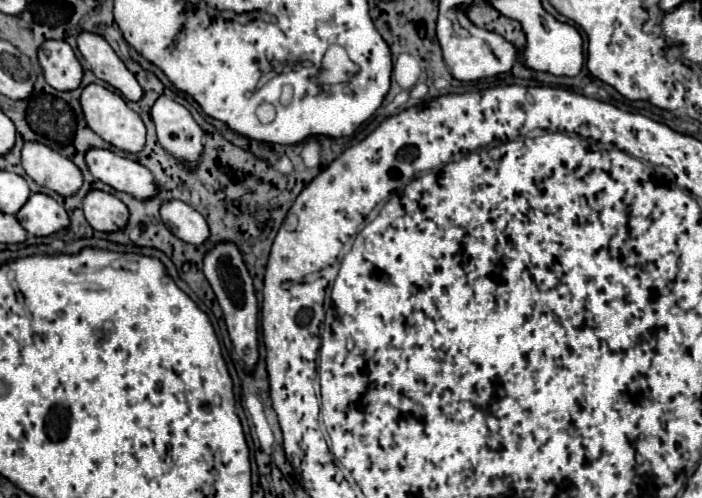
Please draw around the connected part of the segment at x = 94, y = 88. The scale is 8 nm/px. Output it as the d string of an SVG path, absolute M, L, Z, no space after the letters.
M90 84L82 90L82 96L80 96L80 102L82 102L82 108L84 108L84 116L86 116L86 122L88 126L108 144L128 152L128 154L138 154L144 144L146 144L146 126L142 122L142 118L128 108L128 104L112 90L104 88L104 86L98 86L98 84Z

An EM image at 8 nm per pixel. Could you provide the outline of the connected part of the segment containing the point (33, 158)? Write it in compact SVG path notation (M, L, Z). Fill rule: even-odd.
M24 144L22 168L36 184L66 198L74 196L84 184L80 168L44 144Z

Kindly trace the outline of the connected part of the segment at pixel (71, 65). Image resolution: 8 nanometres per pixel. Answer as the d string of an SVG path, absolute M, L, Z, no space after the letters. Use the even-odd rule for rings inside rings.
M46 40L38 50L38 62L44 70L46 82L52 88L70 92L80 86L84 72L74 50L66 42Z

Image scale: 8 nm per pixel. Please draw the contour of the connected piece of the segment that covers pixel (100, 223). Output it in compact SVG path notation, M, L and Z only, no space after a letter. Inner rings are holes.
M94 190L84 198L84 216L98 232L118 232L128 224L128 208L116 196Z

